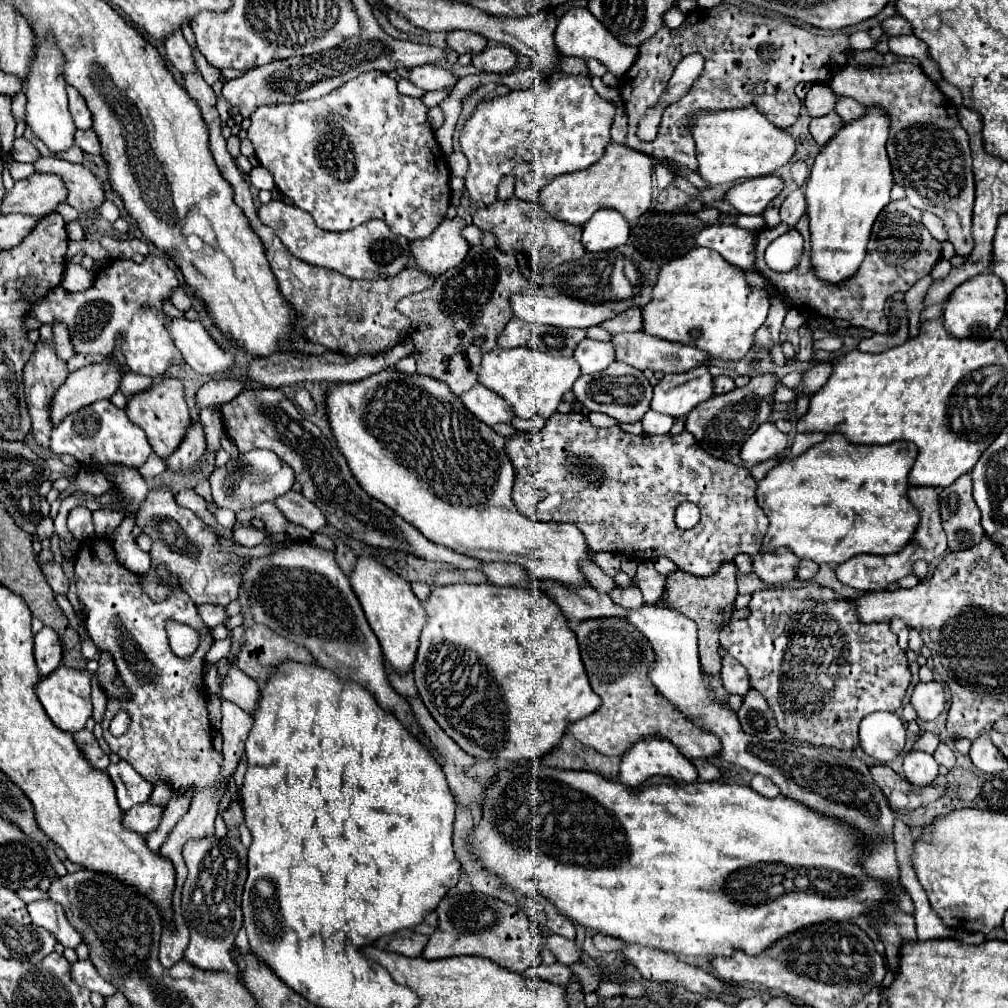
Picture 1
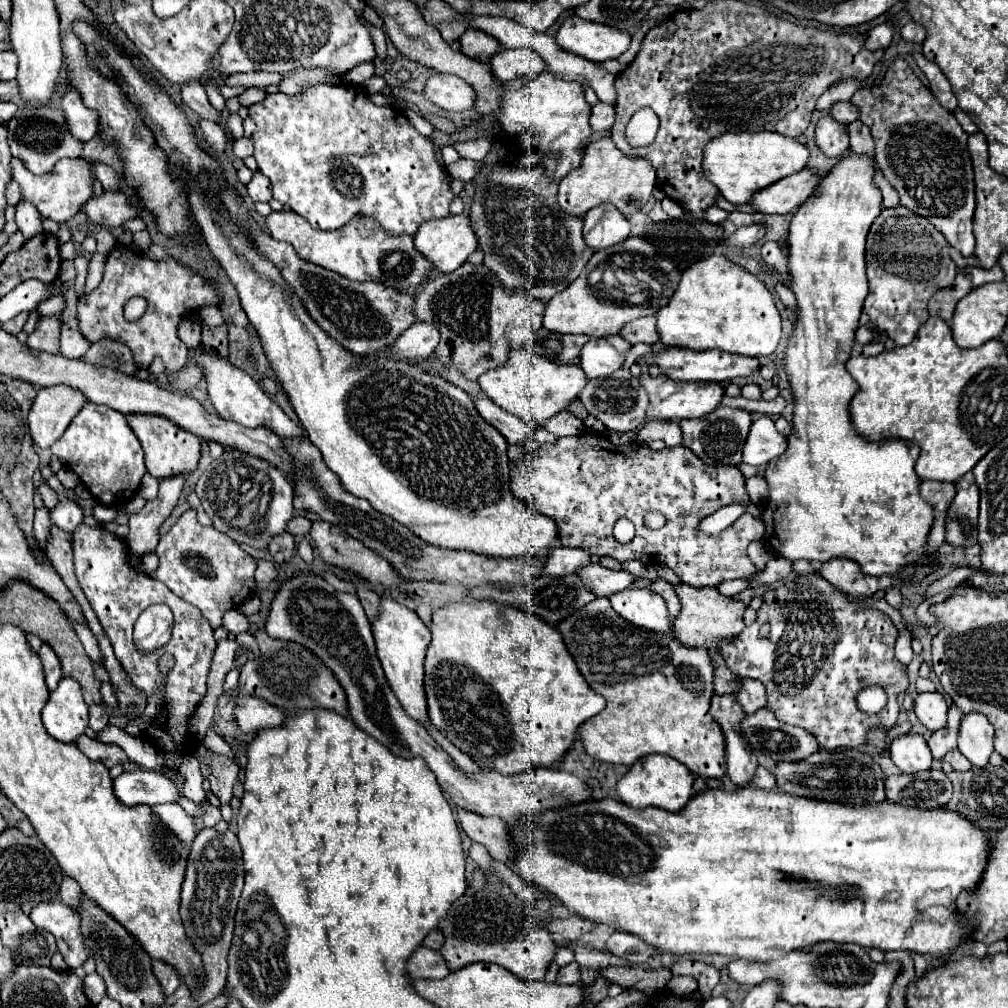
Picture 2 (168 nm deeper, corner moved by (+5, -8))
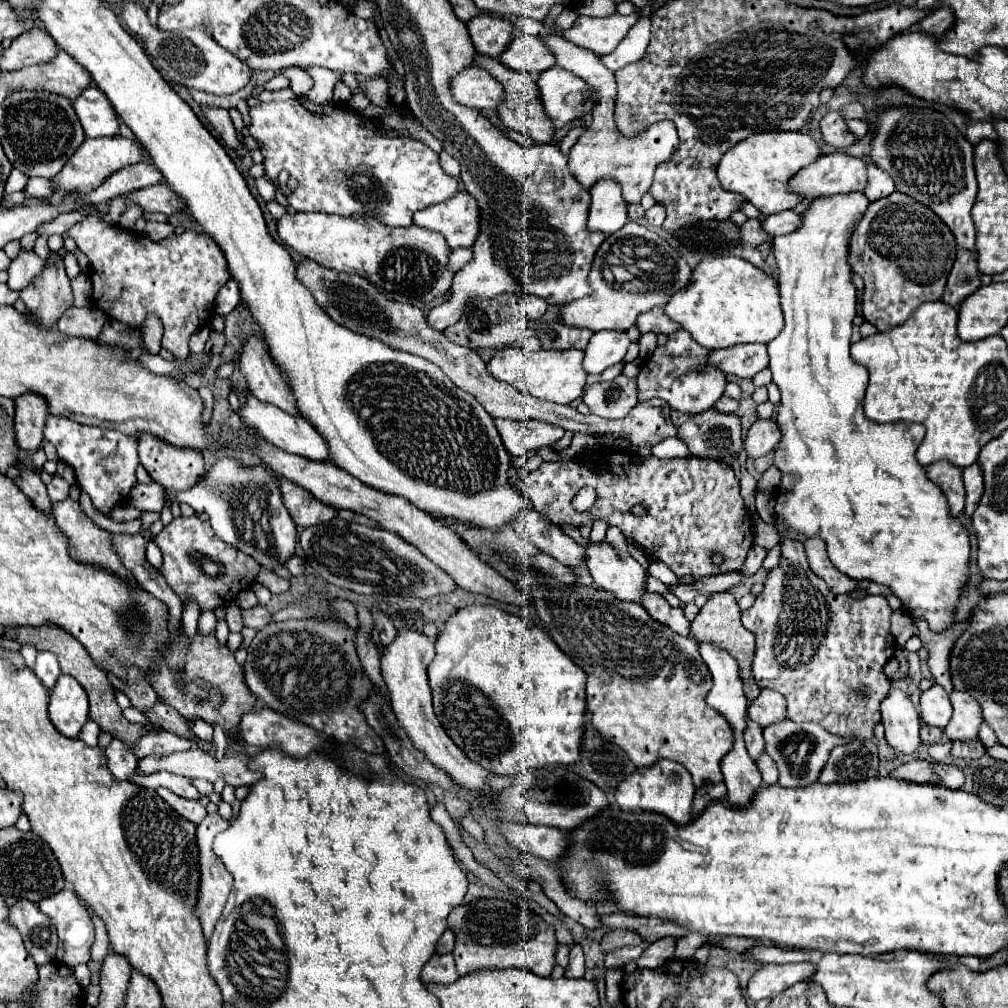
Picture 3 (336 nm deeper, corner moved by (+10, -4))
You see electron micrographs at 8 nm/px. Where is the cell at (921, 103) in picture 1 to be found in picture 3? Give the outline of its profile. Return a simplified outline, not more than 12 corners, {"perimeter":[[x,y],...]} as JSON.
{"perimeter":[[930,108],[876,114],[872,160],[974,250],[974,146]]}

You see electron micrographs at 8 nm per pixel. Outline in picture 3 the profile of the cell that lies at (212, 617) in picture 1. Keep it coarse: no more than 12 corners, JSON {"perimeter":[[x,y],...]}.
{"perimeter":[[266,606],[244,610],[244,626],[260,630],[272,622]]}

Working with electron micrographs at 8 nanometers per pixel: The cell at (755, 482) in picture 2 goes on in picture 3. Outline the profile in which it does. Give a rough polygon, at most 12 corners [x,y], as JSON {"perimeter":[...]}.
{"perimeter":[[770,466],[758,480],[760,490],[776,492],[780,470]]}

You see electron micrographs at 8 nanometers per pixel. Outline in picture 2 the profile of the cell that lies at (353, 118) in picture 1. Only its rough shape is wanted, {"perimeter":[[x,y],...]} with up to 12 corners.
{"perimeter":[[351,84],[249,108],[273,198],[413,236],[453,196],[431,140]]}

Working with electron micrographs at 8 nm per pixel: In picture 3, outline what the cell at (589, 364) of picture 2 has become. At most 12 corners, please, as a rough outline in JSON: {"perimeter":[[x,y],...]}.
{"perimeter":[[596,332],[584,350],[584,370],[600,374],[622,362],[626,332]]}

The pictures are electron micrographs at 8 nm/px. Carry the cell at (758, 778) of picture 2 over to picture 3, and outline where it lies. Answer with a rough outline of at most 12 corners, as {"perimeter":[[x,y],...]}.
{"perimeter":[[748,720],[744,730],[748,754],[756,760],[764,750],[762,726]]}

